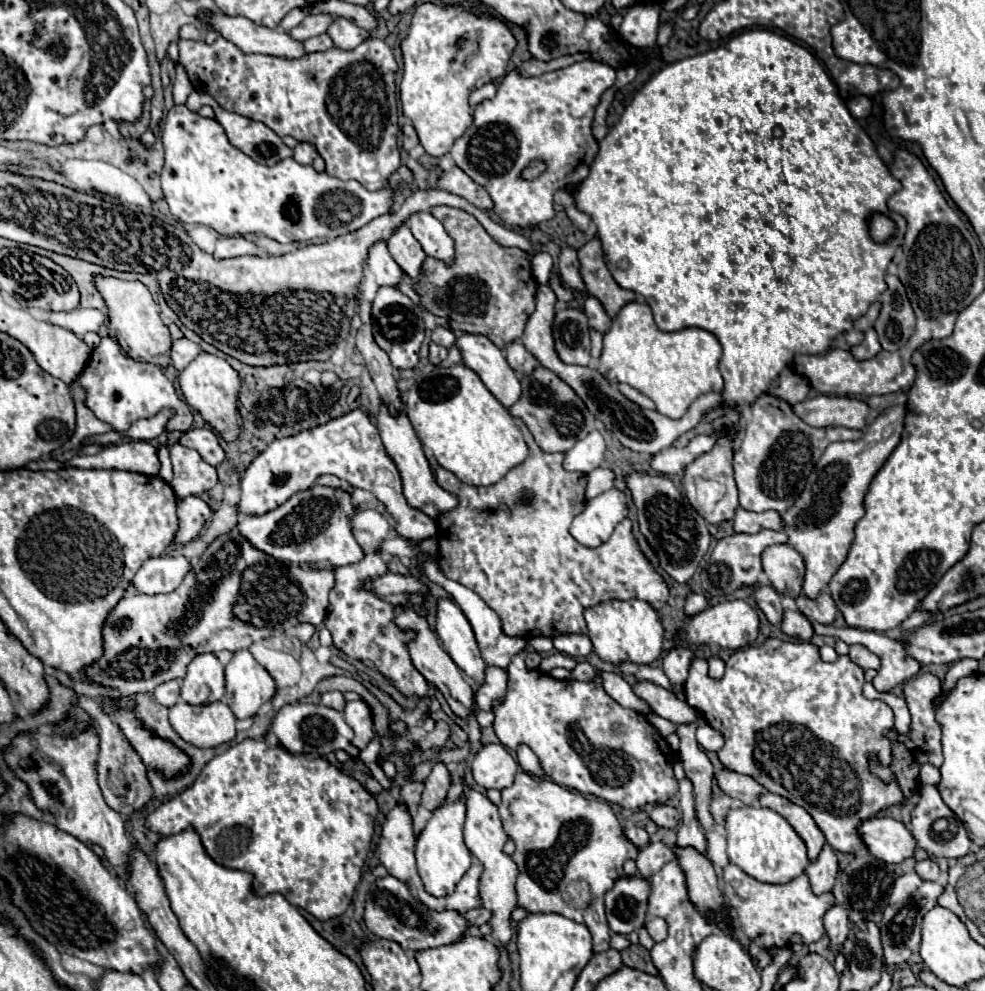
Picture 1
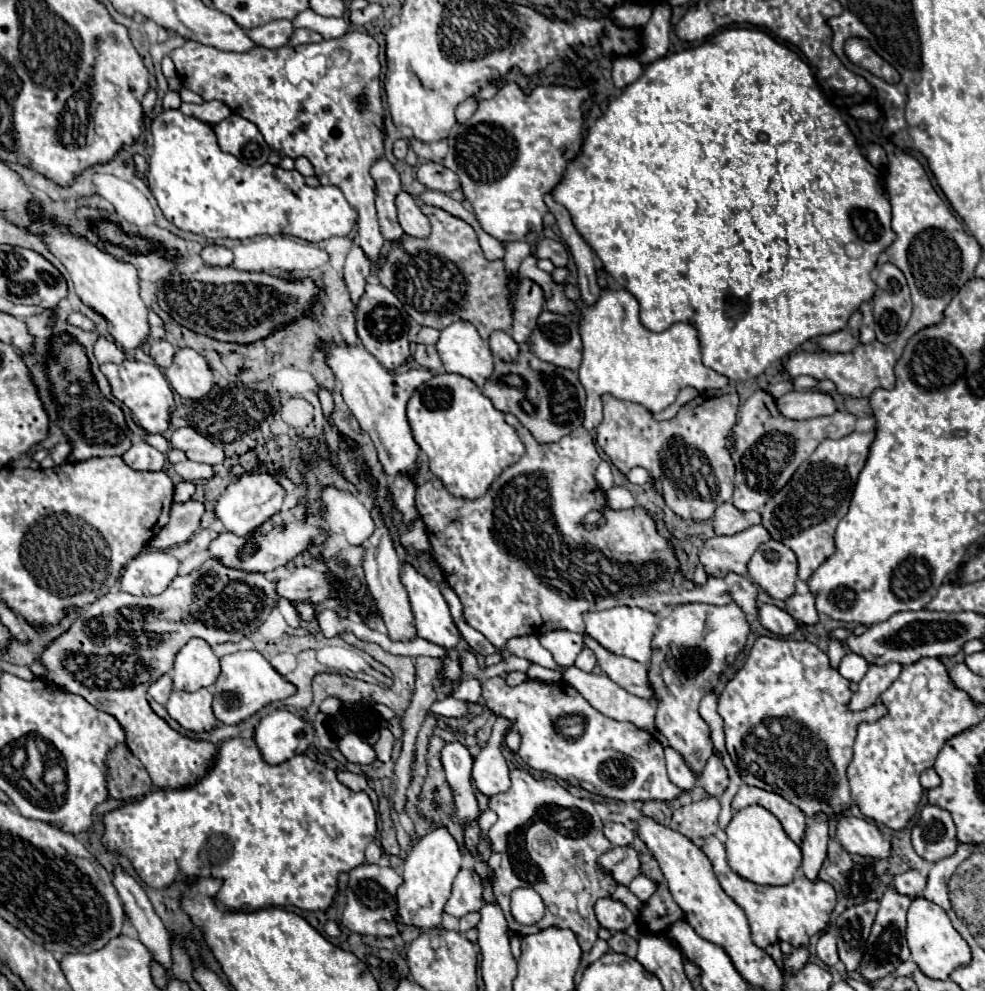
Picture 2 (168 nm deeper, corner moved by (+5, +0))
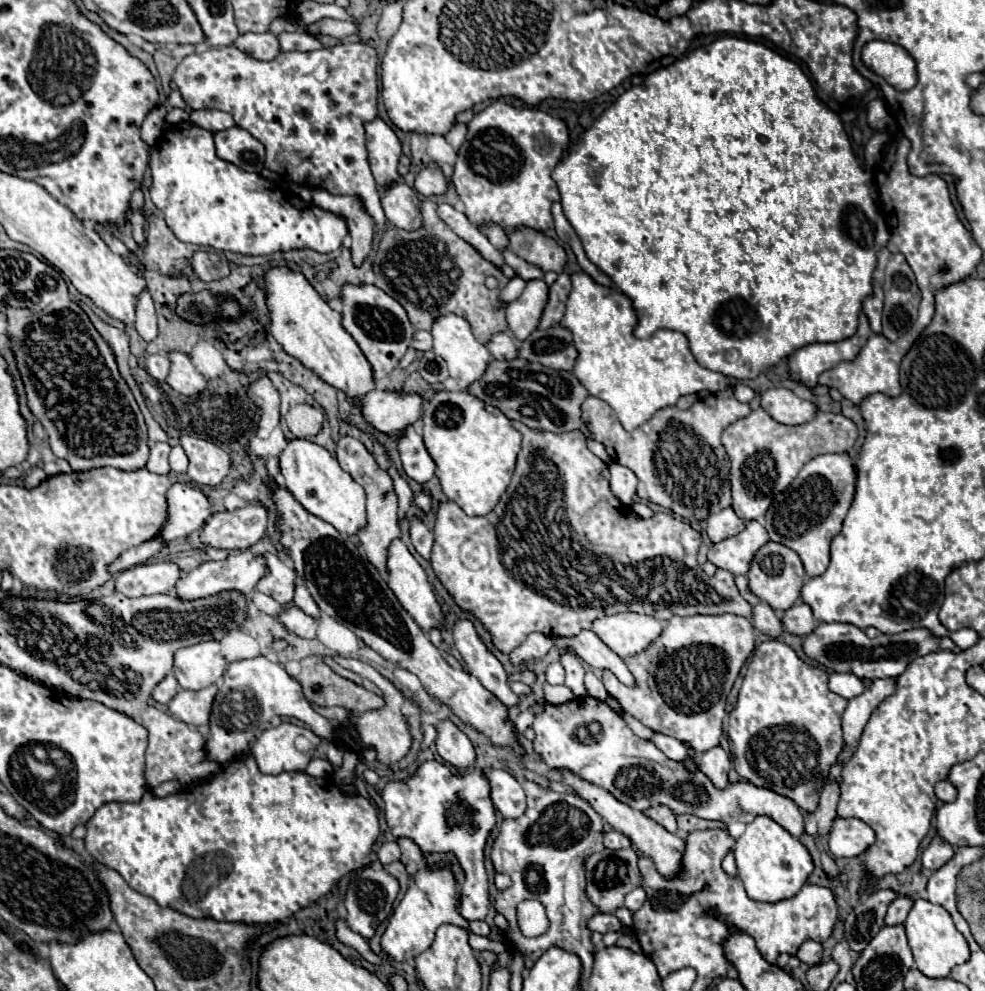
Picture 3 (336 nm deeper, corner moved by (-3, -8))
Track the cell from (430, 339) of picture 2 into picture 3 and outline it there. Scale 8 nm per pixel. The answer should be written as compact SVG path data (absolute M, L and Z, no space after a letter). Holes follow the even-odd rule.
M425 330L415 332L415 336L413 336L413 348L415 350L427 352L427 350L431 350L431 346L433 346L433 336L429 332L425 332Z

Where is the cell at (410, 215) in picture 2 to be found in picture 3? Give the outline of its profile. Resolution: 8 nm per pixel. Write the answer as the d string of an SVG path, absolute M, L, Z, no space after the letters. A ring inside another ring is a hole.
M405 182L391 184L381 194L381 206L387 220L403 230L417 230L421 226L421 210L417 192Z

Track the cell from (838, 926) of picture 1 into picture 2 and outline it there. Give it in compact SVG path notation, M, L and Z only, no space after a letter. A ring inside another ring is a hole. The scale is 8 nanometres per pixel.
M825 932L819 942L817 942L817 956L821 958L821 962L825 966L835 966L839 962L839 956L837 956L837 940L831 932Z

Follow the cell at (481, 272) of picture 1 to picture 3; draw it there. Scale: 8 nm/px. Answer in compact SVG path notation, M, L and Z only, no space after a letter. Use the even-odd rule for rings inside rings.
M431 200L421 202L423 226L419 230L397 230L385 228L379 248L373 258L375 286L395 298L407 312L413 328L431 330L433 318L453 312L463 316L475 338L479 342L487 342L493 334L507 330L505 310L499 308L499 294L509 282L503 272L485 260L471 244L461 240L457 234L445 226L445 222L437 216L437 204ZM485 278L497 278L499 286L489 290L485 286Z

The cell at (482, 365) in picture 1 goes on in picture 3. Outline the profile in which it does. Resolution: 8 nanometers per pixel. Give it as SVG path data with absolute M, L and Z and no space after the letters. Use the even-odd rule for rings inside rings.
M457 314L437 316L433 320L431 334L433 334L433 352L447 362L449 376L453 380L457 380L463 390L471 382L475 382L477 378L481 378L481 374L485 372L485 368L487 368L487 364L491 360L491 354L489 354L489 350L481 342L477 342L477 338L471 332L471 326L461 316L457 316Z

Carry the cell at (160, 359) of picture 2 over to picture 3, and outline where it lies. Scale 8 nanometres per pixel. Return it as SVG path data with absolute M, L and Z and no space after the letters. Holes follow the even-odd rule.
M151 354L145 360L145 372L151 380L163 382L169 374L169 358L165 354Z

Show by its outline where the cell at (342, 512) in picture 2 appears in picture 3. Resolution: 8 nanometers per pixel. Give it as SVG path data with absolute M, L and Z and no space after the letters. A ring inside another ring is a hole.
M303 438L287 440L287 448L279 456L279 464L287 490L307 512L333 524L341 534L357 534L367 524L365 490L339 466L337 458L331 456L325 448Z

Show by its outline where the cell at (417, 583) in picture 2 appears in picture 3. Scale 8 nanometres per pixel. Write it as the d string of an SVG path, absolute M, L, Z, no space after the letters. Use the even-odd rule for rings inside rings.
M395 538L389 544L387 550L387 584L389 588L395 592L397 600L401 602L401 606L413 616L413 620L423 628L423 630L431 630L431 628L441 628L441 624L445 622L445 616L441 612L439 602L435 600L433 588L427 580L425 570L419 566L419 562L411 556L411 552L407 550L407 546L401 542L401 538Z

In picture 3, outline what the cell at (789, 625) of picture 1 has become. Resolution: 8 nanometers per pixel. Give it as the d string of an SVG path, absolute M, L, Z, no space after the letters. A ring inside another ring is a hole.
M759 602L757 606L753 606L753 626L771 638L777 638L783 632L781 614L775 612L767 602Z

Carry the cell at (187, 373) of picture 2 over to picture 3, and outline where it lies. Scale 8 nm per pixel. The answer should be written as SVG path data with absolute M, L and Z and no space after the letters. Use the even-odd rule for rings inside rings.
M169 352L167 356L171 360L171 370L169 370L169 376L163 382L169 388L173 388L175 392L185 394L185 396L199 394L199 392L203 392L207 388L207 380L193 368L187 354Z

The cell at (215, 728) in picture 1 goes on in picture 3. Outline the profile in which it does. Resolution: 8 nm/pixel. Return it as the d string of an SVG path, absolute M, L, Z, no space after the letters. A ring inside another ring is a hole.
M215 684L207 686L205 690L179 690L167 708L175 718L183 720L185 724L207 726L215 694L217 694Z

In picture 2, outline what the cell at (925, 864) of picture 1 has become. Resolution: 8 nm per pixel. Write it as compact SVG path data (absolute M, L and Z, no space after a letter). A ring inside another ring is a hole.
M907 870L893 880L893 886L901 894L917 898L925 890L925 876L919 870Z

